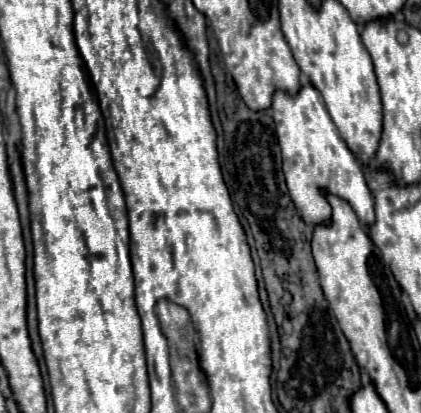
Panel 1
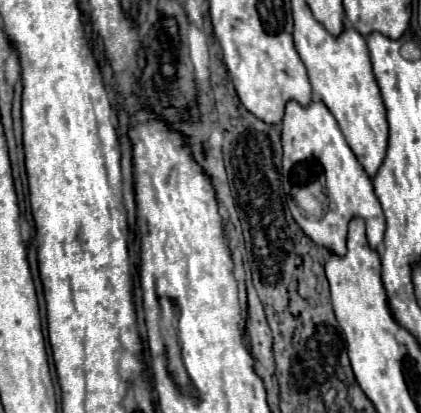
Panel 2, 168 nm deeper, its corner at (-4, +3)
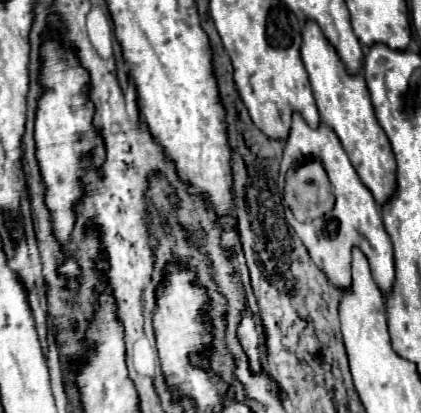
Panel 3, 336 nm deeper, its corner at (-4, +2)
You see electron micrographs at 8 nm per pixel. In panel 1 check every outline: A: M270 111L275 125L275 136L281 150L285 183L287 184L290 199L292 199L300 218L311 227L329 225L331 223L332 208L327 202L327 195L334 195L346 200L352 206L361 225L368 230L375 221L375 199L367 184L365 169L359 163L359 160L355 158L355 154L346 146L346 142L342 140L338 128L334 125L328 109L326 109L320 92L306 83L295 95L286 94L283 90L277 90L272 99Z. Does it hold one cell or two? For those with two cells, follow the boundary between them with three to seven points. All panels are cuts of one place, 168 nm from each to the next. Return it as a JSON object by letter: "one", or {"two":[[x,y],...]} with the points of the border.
{"A":"one"}

